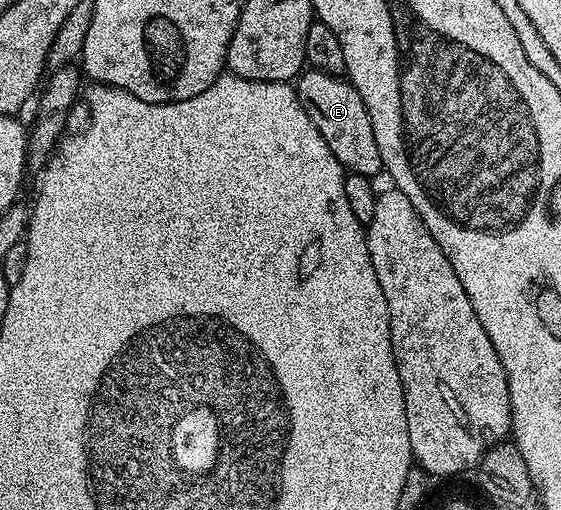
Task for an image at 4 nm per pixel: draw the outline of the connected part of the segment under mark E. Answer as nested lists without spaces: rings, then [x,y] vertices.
[[[315,70],[301,71],[294,84],[298,94],[298,102],[302,102],[302,110],[310,114],[310,122],[318,126],[318,134],[330,146],[330,154],[338,158],[338,162],[348,172],[376,178],[384,172],[382,154],[378,150],[378,142],[374,142],[374,130],[370,126],[370,114],[362,102],[362,94],[347,79],[331,76]]]

